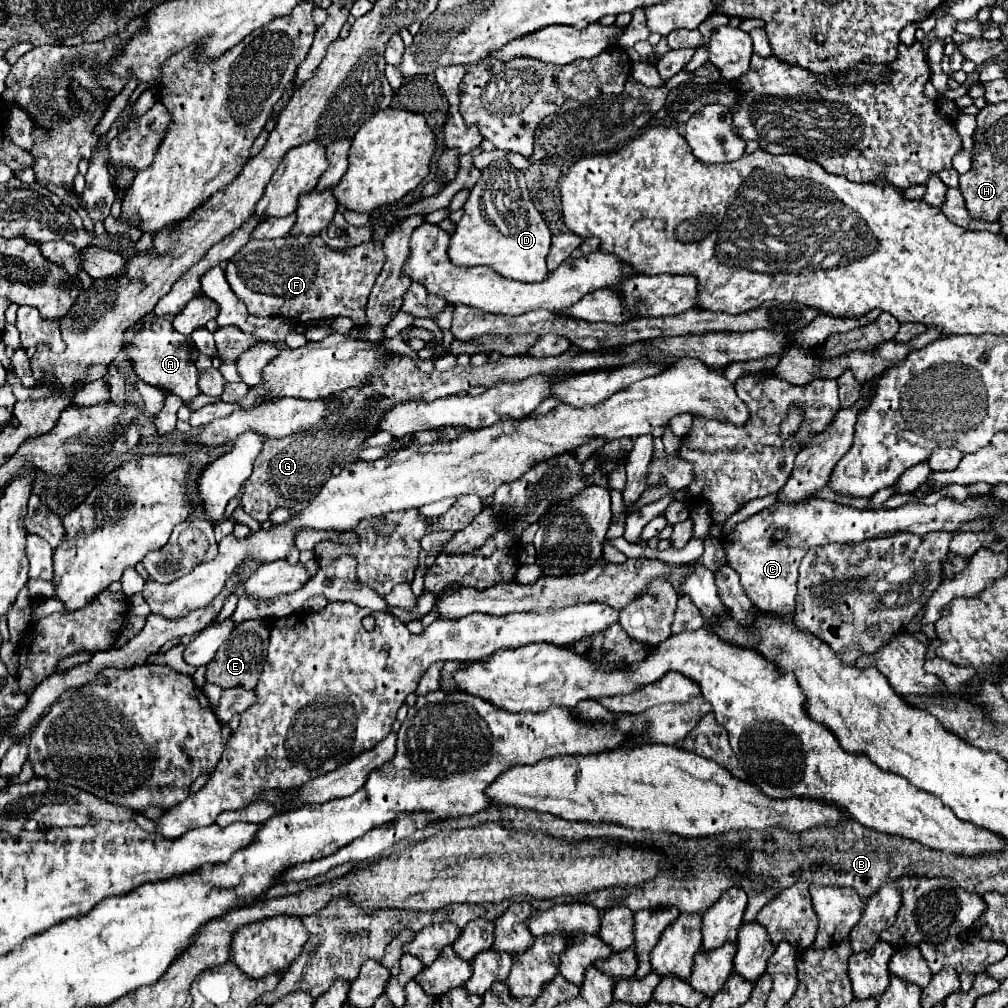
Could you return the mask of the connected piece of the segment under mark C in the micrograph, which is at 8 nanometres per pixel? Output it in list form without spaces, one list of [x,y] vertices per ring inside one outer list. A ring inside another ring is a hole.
[[[975,495],[967,497],[965,501],[941,499],[935,505],[909,503],[897,509],[877,511],[861,511],[823,499],[777,503],[737,523],[731,533],[723,537],[723,547],[727,553],[729,567],[733,567],[741,577],[741,587],[745,595],[765,613],[787,615],[795,609],[797,567],[811,547],[825,543],[857,543],[875,537],[891,537],[895,533],[925,535],[929,531],[959,531],[965,529],[965,525],[971,521],[971,515],[979,513],[991,501],[991,495]],[[777,529],[787,529],[787,535],[779,543],[773,543],[771,537]]]

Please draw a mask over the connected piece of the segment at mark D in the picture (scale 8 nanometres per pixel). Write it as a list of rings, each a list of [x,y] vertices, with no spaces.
[[[495,159],[491,161],[483,171],[477,181],[477,185],[471,189],[471,195],[467,197],[463,205],[463,217],[457,223],[455,233],[451,235],[449,241],[449,259],[453,265],[461,267],[477,267],[477,265],[487,265],[495,273],[515,279],[525,283],[541,282],[547,277],[547,267],[545,267],[545,257],[551,247],[551,231],[547,223],[543,221],[541,213],[535,209],[529,197],[529,189],[523,177],[523,171],[515,169],[507,159]]]

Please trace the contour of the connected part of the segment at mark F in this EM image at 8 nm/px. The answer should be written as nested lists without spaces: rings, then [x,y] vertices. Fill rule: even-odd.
[[[289,235],[249,241],[245,249],[237,251],[235,257],[229,259],[225,275],[233,293],[243,299],[247,311],[255,317],[281,315],[297,323],[311,323],[343,315],[357,327],[363,327],[367,323],[367,297],[383,269],[383,263],[385,253],[377,241],[337,251],[327,247],[319,235]],[[261,263],[271,263],[273,267],[261,267]]]

